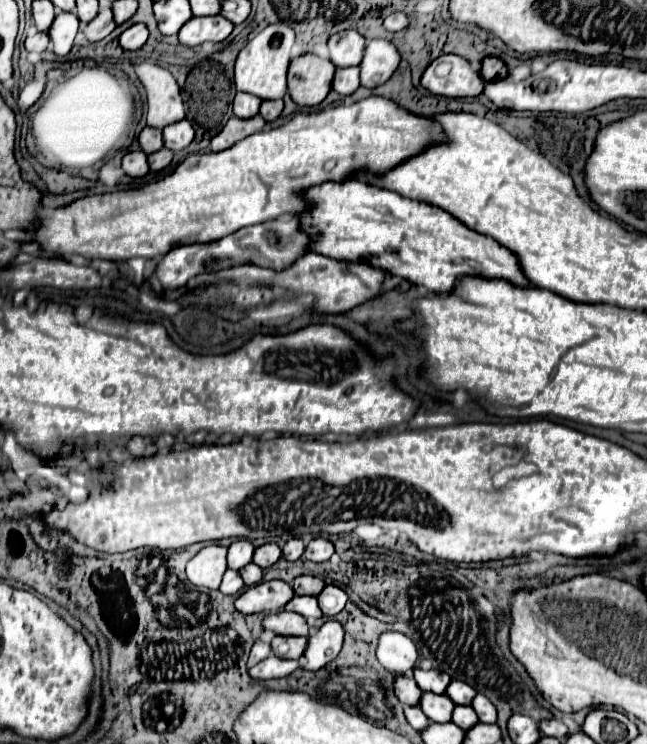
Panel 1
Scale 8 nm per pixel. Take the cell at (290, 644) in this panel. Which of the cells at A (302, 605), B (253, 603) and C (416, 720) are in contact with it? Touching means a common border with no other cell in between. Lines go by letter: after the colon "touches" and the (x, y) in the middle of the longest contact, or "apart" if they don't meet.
A: apart
B: apart
C: apart

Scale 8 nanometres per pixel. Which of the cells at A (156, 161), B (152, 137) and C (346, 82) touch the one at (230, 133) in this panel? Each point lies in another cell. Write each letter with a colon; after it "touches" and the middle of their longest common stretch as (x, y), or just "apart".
A: apart
B: apart
C: apart

